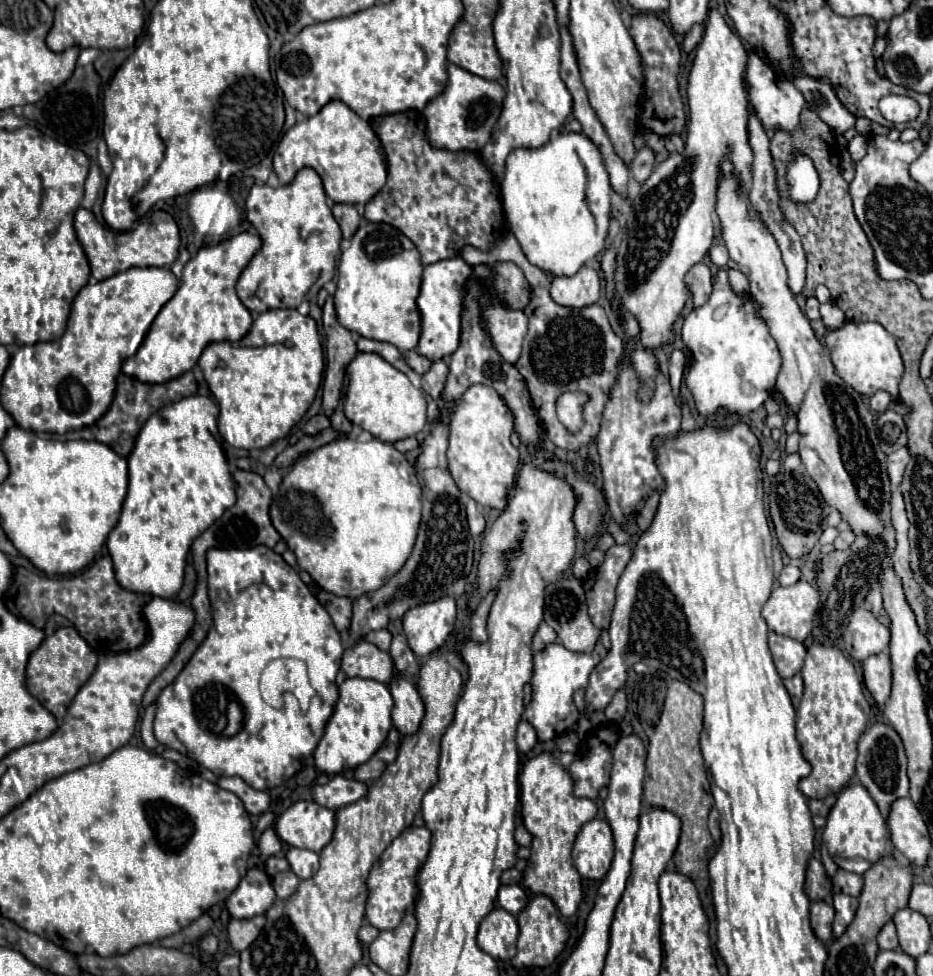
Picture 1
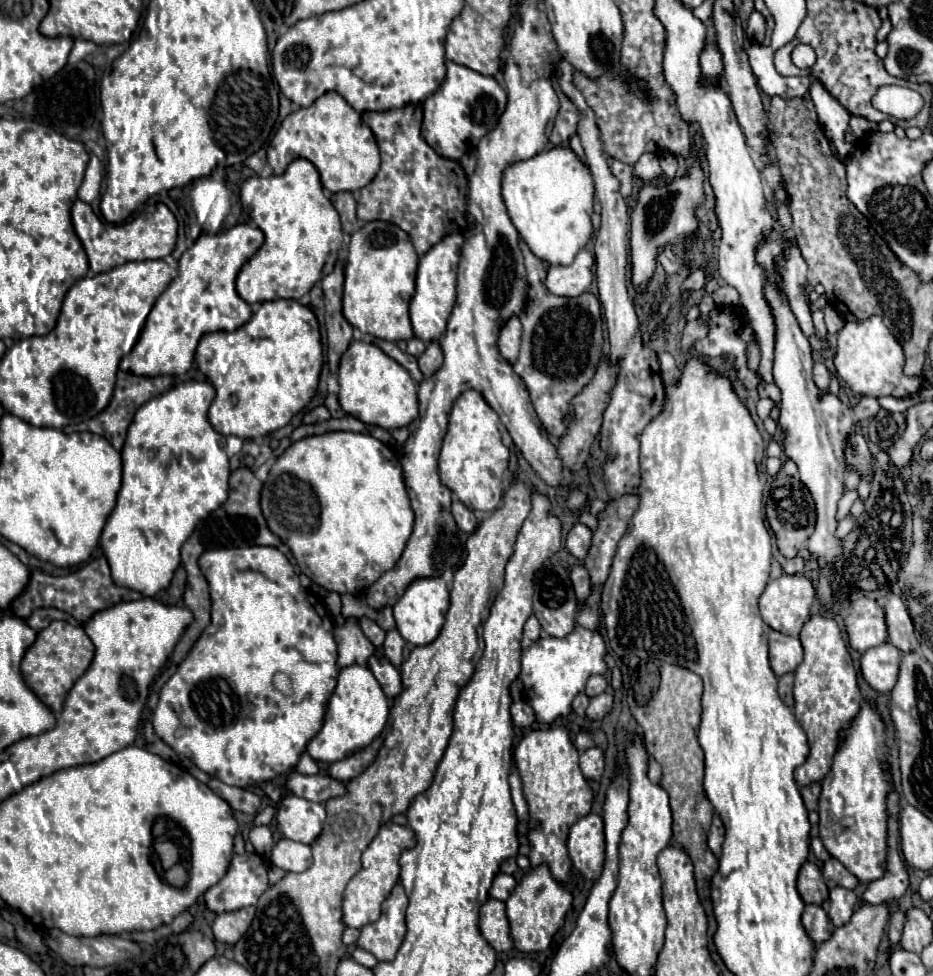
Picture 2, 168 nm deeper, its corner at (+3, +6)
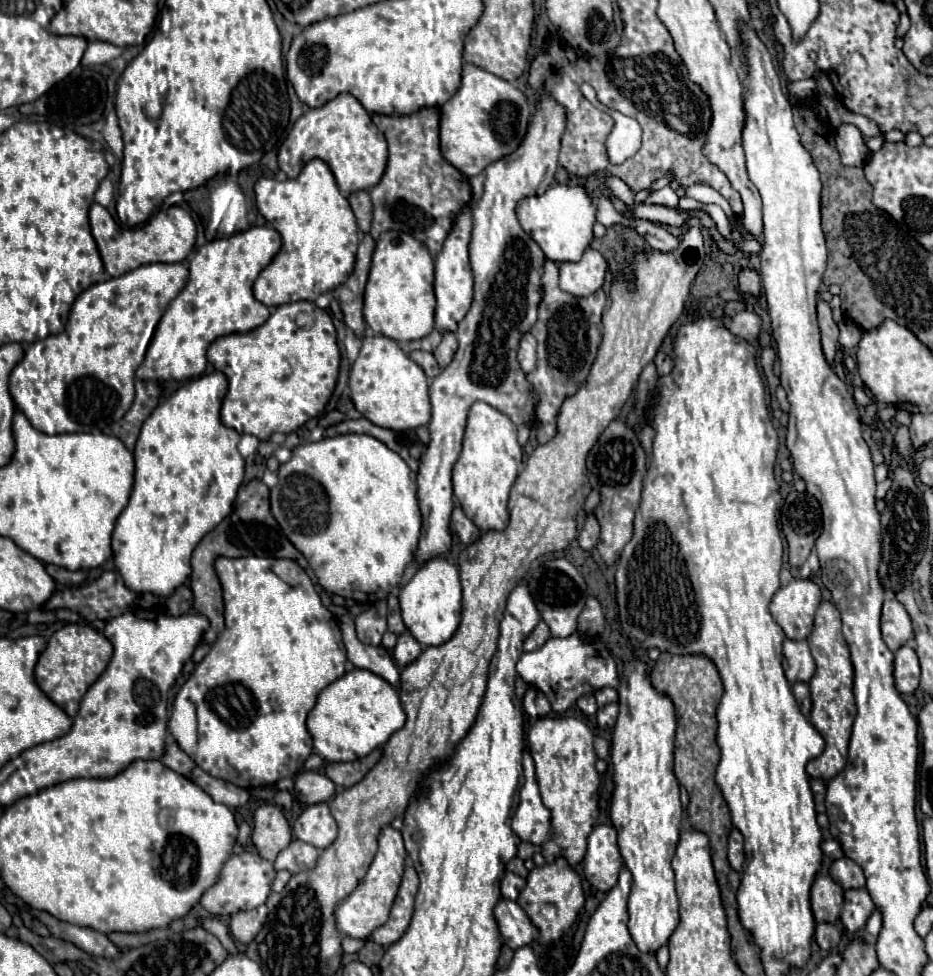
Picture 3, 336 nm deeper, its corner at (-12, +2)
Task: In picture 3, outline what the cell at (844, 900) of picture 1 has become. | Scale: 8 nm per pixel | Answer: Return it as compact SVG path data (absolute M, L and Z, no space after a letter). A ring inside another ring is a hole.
M849 889L845 891L845 905L841 911L841 923L849 933L857 933L865 927L875 903L867 889Z

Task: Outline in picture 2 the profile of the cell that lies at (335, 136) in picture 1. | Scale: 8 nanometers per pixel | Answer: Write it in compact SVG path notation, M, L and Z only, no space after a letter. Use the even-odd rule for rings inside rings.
M328 91L310 107L290 113L270 141L268 165L276 175L282 175L290 161L298 157L304 157L316 165L322 185L332 193L358 191L368 185L380 169L380 153L374 133L362 123L360 113L354 111L336 91Z

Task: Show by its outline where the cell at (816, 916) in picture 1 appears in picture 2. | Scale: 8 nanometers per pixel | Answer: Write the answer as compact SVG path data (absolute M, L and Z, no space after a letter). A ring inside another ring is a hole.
M806 905L802 915L802 925L814 943L824 943L834 931L830 917L820 905Z

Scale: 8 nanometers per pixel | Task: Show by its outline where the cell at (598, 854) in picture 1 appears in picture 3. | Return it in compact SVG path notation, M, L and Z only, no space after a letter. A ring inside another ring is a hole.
M597 825L589 835L589 847L583 859L583 873L587 881L599 889L607 891L615 885L619 869L623 865L619 847L617 847L617 831L613 825Z

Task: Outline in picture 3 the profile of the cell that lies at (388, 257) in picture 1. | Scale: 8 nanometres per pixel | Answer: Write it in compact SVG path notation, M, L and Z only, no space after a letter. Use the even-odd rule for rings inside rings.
M385 231L373 251L369 281L365 287L365 307L363 317L367 325L375 333L383 333L395 341L413 341L429 335L433 331L433 309L435 309L435 295L433 295L433 259L427 247L403 231Z

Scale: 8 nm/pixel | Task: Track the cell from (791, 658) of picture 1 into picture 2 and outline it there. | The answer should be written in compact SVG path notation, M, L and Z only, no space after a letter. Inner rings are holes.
M770 631L770 667L780 677L784 673L794 673L802 661L802 645L796 637Z

